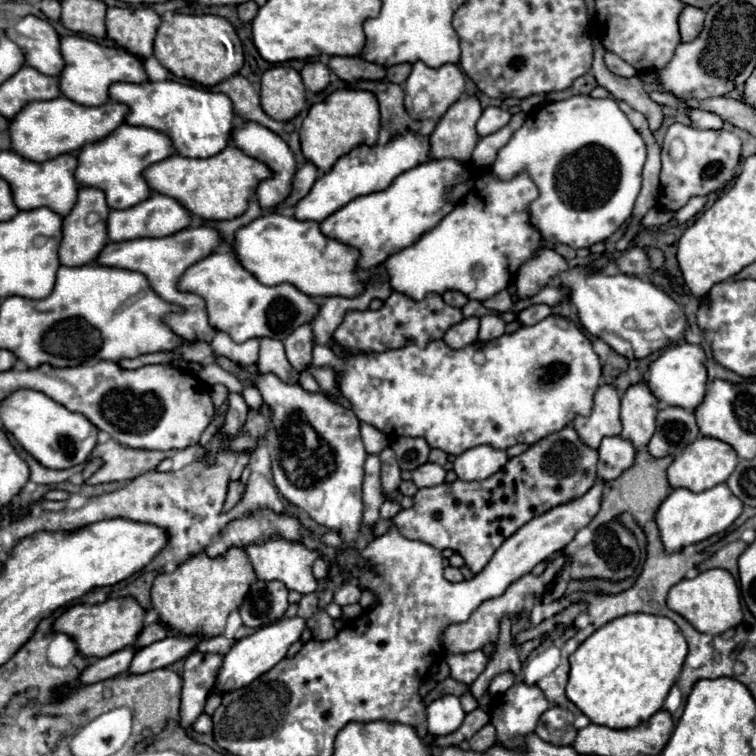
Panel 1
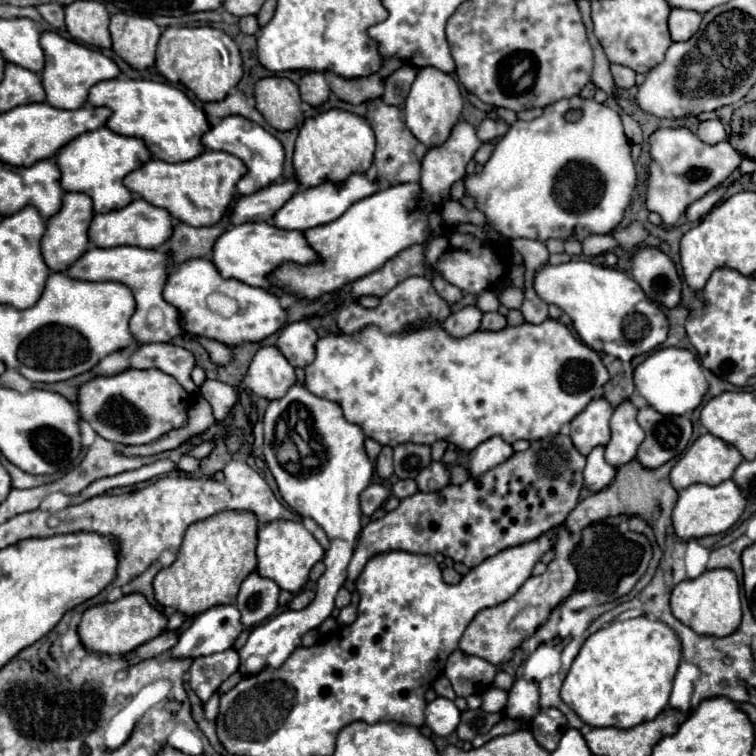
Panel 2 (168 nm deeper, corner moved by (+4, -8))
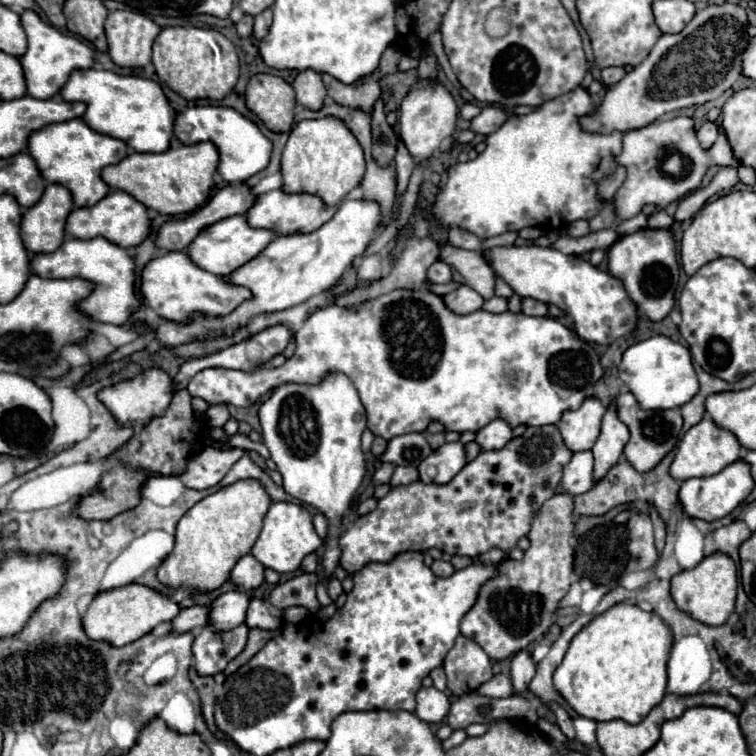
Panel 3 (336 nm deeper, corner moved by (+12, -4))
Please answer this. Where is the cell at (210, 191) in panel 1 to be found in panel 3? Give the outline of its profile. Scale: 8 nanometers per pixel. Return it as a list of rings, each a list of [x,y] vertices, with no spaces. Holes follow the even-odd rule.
[[[200,142],[192,146],[176,144],[162,154],[140,154],[132,152],[120,164],[106,166],[102,170],[102,180],[114,188],[128,192],[146,208],[152,208],[166,216],[190,214],[196,208],[204,206],[214,190],[214,174],[220,154],[212,142]]]

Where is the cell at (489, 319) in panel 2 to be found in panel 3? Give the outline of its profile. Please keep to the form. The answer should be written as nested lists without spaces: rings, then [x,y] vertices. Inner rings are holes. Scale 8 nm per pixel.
[[[492,296],[490,300],[484,302],[482,310],[486,312],[492,312],[492,314],[500,314],[500,312],[506,312],[508,310],[508,300],[506,298],[498,298],[498,296]]]

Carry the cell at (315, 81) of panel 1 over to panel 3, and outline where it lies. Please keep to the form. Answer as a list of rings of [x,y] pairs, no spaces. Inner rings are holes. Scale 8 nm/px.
[[[302,70],[296,80],[292,82],[296,90],[296,102],[310,108],[310,110],[320,110],[322,100],[326,96],[326,88],[322,84],[322,78],[314,70]]]

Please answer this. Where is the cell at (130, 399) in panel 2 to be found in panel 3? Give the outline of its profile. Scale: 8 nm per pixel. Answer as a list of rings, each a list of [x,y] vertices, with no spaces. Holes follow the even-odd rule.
[[[146,368],[146,370],[142,370],[142,374],[138,374],[130,380],[122,380],[114,386],[106,386],[98,392],[98,400],[108,408],[108,412],[112,412],[112,418],[118,424],[124,424],[124,428],[146,426],[152,418],[162,416],[166,412],[172,396],[174,396],[172,378],[160,368]]]

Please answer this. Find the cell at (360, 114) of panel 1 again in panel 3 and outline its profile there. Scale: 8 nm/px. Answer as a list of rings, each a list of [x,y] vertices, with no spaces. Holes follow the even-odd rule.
[[[334,116],[302,120],[292,128],[282,152],[282,190],[316,194],[324,200],[324,204],[334,206],[344,200],[356,184],[360,184],[364,170],[364,150],[360,148],[360,144],[356,144],[356,136],[352,136],[352,132],[344,128],[342,120],[336,120]]]

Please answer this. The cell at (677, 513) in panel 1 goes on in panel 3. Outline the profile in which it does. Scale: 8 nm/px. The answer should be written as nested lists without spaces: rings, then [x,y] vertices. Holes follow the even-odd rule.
[[[736,460],[734,464],[726,466],[722,472],[718,472],[714,476],[684,480],[680,486],[680,504],[682,504],[682,510],[690,518],[714,522],[714,520],[728,516],[752,492],[752,488],[754,488],[754,480],[750,476],[750,466],[742,460]]]

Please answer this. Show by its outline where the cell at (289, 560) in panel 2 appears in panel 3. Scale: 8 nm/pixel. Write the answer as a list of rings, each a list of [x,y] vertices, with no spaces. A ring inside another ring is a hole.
[[[274,502],[270,504],[264,516],[264,526],[252,548],[252,556],[260,560],[264,568],[276,570],[278,574],[288,574],[298,570],[302,558],[310,552],[316,552],[320,546],[322,546],[322,540],[316,536],[312,526],[312,516],[304,506],[292,504],[292,502]]]

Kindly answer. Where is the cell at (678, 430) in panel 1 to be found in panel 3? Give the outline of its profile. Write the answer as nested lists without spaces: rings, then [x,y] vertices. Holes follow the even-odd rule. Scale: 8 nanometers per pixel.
[[[622,394],[622,396],[618,396],[616,412],[618,412],[618,418],[630,430],[630,440],[628,440],[628,444],[624,448],[624,456],[638,472],[652,470],[676,446],[678,434],[682,430],[680,408],[672,408],[672,410],[642,410],[632,394]]]

